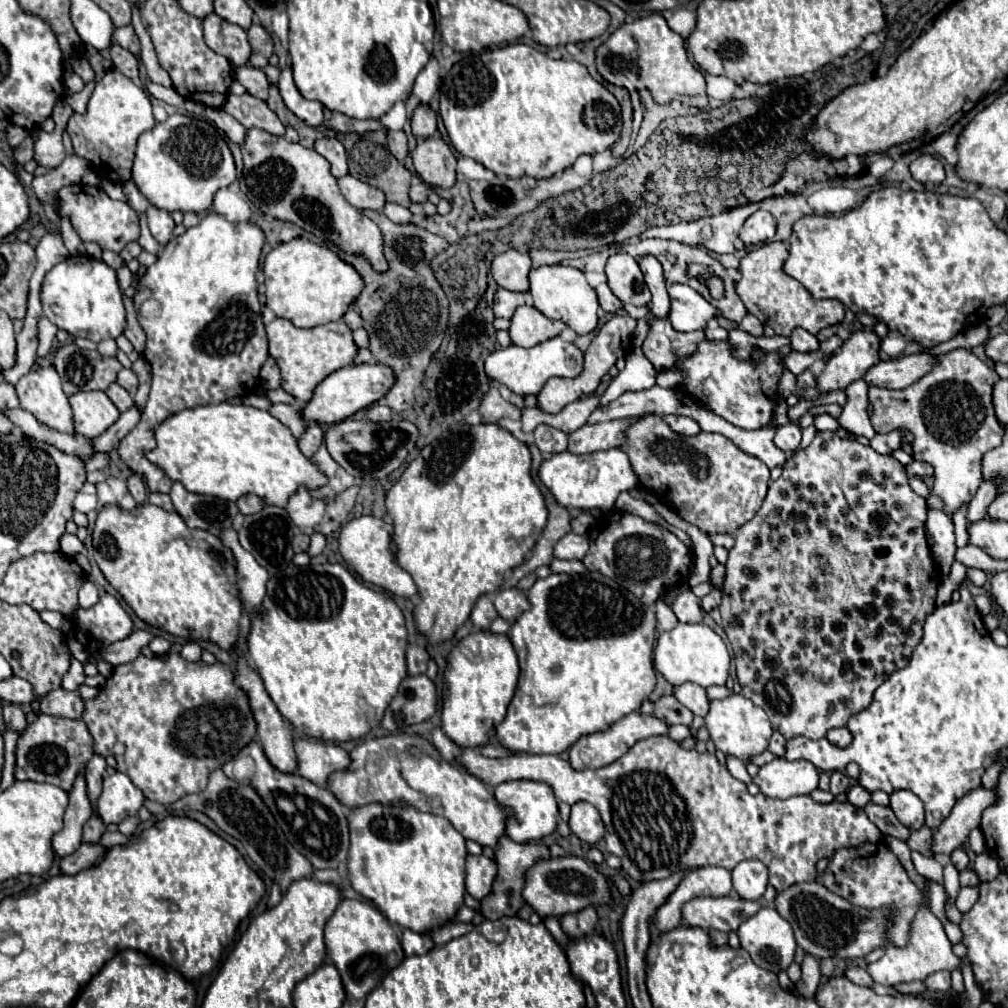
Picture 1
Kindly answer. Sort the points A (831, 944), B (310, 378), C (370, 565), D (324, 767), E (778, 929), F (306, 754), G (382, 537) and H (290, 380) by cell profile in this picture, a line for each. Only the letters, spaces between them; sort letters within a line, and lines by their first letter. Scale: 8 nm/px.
A
B H
C G
D F
E

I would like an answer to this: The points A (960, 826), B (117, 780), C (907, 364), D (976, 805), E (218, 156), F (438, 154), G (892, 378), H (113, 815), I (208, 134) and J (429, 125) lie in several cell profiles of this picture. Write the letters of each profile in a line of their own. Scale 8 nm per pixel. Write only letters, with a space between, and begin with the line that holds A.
A D
B H
C G
E I
F
J

